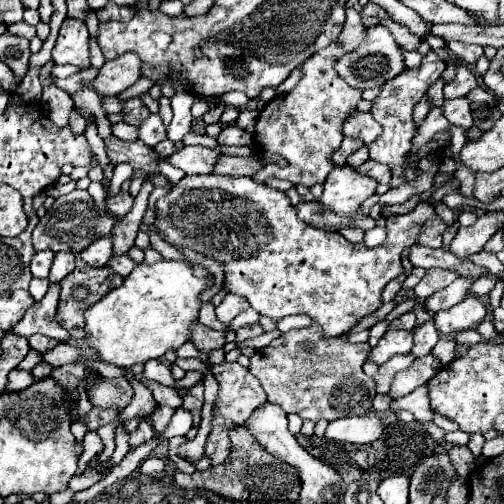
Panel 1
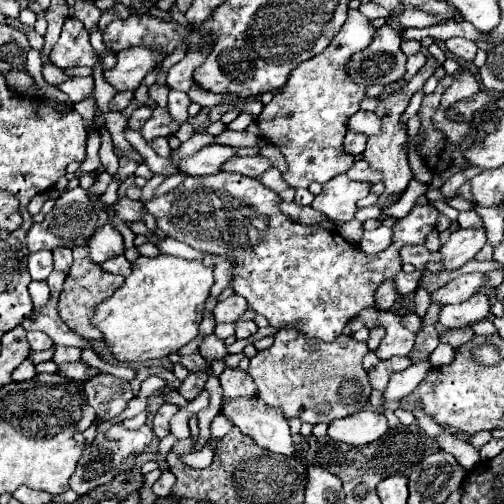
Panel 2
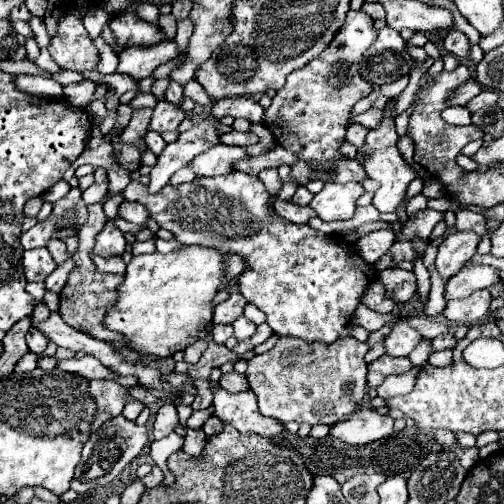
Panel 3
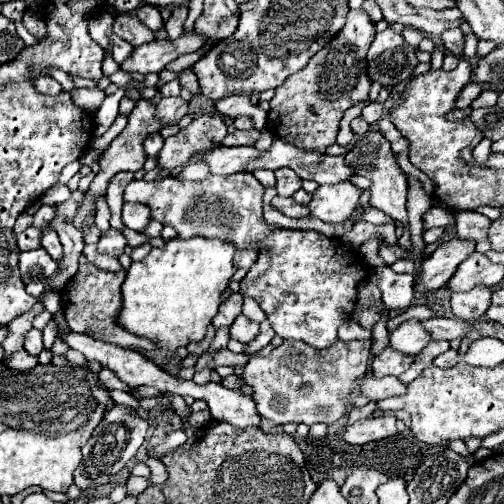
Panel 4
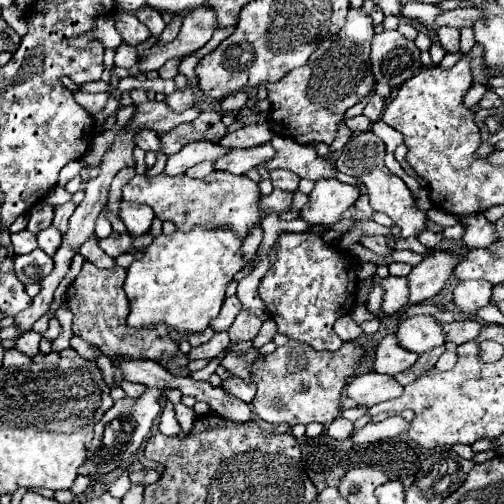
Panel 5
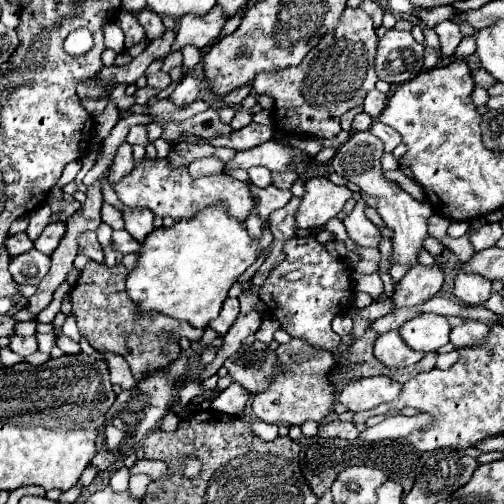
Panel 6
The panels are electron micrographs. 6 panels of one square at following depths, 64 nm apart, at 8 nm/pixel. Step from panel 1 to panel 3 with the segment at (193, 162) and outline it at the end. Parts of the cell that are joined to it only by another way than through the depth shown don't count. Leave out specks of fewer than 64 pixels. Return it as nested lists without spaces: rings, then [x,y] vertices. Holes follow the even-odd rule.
[[[216,144],[208,152],[202,152],[200,156],[196,156],[196,160],[188,164],[188,168],[192,168],[192,172],[196,172],[198,176],[218,176],[218,174],[232,172],[234,162],[242,158],[248,158],[246,148]]]

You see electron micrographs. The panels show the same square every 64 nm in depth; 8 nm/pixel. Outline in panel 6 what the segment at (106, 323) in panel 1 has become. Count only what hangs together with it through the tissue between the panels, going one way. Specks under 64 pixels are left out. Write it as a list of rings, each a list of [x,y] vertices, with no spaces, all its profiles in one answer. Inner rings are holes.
[[[212,204],[198,212],[194,218],[182,218],[170,228],[162,226],[148,234],[140,250],[140,260],[128,276],[126,290],[142,312],[168,314],[172,318],[190,322],[194,328],[204,328],[210,320],[218,318],[220,308],[228,298],[230,286],[244,270],[248,270],[258,260],[258,244],[260,238],[252,238],[246,226],[228,214],[226,204]]]

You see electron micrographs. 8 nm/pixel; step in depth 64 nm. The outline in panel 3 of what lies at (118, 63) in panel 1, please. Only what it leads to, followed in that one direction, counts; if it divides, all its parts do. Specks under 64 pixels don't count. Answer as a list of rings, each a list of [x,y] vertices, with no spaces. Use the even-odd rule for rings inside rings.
[[[162,40],[154,46],[130,46],[120,52],[120,64],[116,72],[128,74],[136,80],[152,76],[152,72],[178,56],[180,48],[174,40]]]

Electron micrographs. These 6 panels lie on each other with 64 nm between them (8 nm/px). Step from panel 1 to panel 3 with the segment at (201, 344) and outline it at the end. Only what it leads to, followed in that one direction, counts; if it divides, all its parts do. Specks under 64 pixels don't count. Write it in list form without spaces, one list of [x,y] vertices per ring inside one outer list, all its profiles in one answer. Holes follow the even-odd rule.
[[[210,342],[208,348],[206,348],[206,352],[202,354],[200,362],[196,366],[190,366],[188,374],[192,376],[192,380],[196,380],[196,378],[209,379],[212,369],[216,368],[216,366],[222,366],[226,362],[238,362],[238,360],[240,360],[240,356],[236,356],[226,346],[220,346],[216,342]]]

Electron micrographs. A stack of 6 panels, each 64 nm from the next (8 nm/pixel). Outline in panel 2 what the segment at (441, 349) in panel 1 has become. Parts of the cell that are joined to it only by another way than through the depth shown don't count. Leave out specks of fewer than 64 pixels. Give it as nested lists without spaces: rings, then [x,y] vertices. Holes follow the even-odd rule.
[[[439,344],[430,355],[430,362],[433,367],[441,367],[450,364],[455,356],[455,349],[449,344]]]

